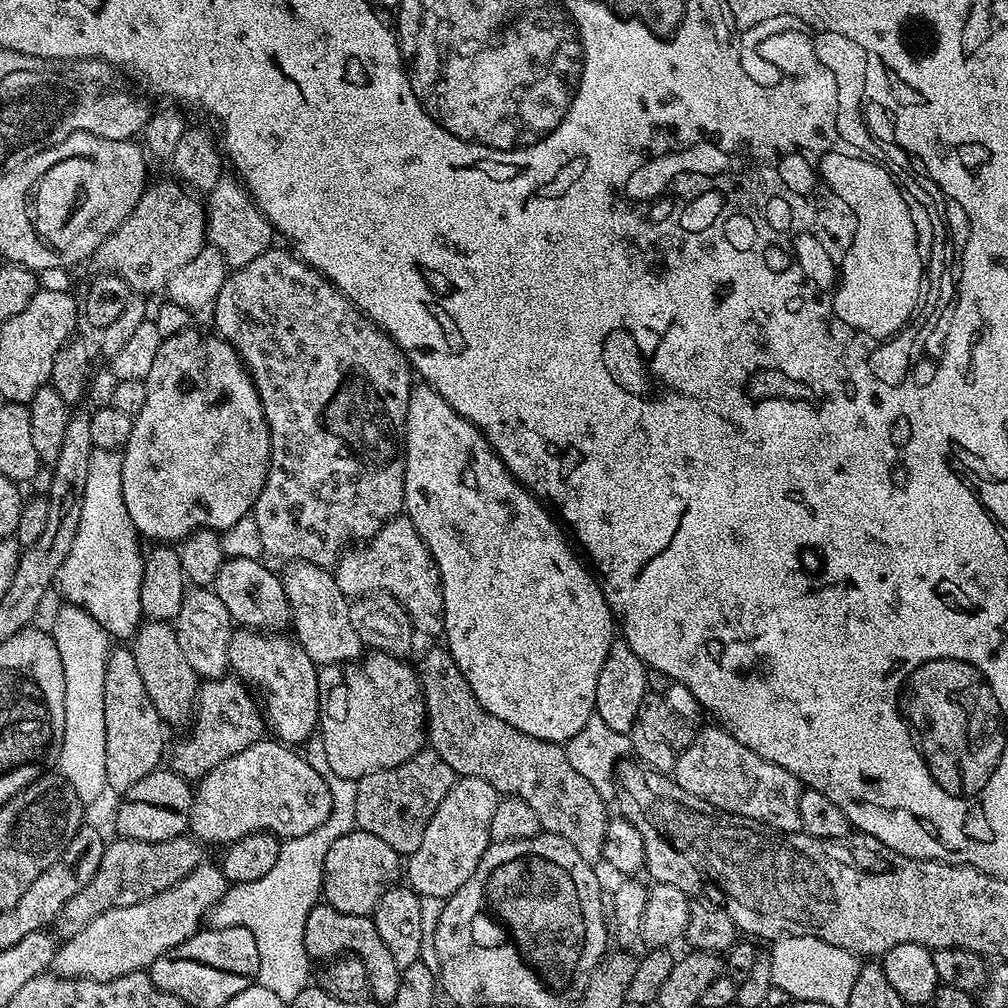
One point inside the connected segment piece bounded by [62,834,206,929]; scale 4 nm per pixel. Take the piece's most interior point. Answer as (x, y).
(131, 870)

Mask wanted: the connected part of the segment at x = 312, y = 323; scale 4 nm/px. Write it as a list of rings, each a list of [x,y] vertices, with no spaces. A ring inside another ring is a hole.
[[[279,246],[267,248],[265,252],[258,254],[258,258],[254,258],[254,262],[246,262],[246,266],[229,271],[227,278],[224,279],[222,290],[218,290],[215,304],[211,305],[210,313],[212,312],[212,320],[216,323],[215,331],[230,346],[234,346],[234,350],[240,355],[240,361],[244,363],[245,368],[248,369],[248,373],[252,376],[252,381],[258,390],[258,398],[262,402],[262,410],[266,414],[266,422],[270,430],[270,446],[272,447],[272,453],[270,454],[270,462],[268,463],[268,477],[262,486],[262,494],[258,494],[254,509],[254,517],[262,536],[264,551],[268,556],[272,555],[274,559],[284,560],[283,562],[305,560],[311,564],[332,566],[335,565],[345,549],[353,542],[367,542],[371,540],[373,536],[378,534],[378,530],[382,530],[382,526],[387,520],[393,520],[395,516],[401,515],[404,507],[404,483],[406,482],[406,466],[404,465],[404,427],[406,426],[406,406],[410,402],[410,394],[414,387],[414,369],[412,365],[409,364],[408,359],[405,358],[404,351],[392,341],[392,337],[389,336],[388,333],[382,331],[370,317],[358,311],[358,309],[332,285],[331,280],[327,280],[321,272],[314,270],[307,262],[289,251],[287,247],[284,248],[279,248]]]

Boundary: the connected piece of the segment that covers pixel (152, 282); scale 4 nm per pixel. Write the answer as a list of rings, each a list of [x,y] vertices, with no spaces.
[[[177,181],[174,182],[160,182],[145,189],[138,206],[127,220],[95,251],[90,261],[95,271],[120,276],[131,291],[148,296],[150,292],[163,291],[168,285],[168,279],[198,256],[207,243],[207,211],[201,201],[199,203],[194,198],[187,198],[182,192],[183,187]]]

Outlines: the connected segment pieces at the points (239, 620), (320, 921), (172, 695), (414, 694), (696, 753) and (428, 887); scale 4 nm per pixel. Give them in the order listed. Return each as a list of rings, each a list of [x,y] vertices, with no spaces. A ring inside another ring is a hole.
[[[238,557],[225,559],[216,575],[214,590],[218,598],[222,598],[226,610],[230,610],[233,621],[237,625],[257,632],[284,630],[289,627],[292,607],[286,598],[284,581],[277,573],[275,576],[259,559]]]
[[[318,902],[312,907],[310,914],[306,914],[304,944],[309,950],[349,948],[347,951],[365,964],[370,996],[377,1005],[391,1005],[392,999],[398,994],[401,968],[394,962],[390,949],[382,943],[382,937],[378,935],[378,926],[374,926],[371,916],[342,914],[342,910],[334,910],[334,906],[330,906],[327,902]]]
[[[145,619],[132,637],[130,647],[134,663],[138,666],[138,675],[146,685],[146,694],[150,694],[150,702],[154,702],[154,710],[158,710],[161,720],[168,726],[187,725],[194,716],[201,681],[194,666],[190,666],[190,661],[186,659],[186,654],[182,654],[175,627],[167,620]]]
[[[375,651],[368,655],[363,657],[362,663],[356,662],[348,667],[343,664],[326,664],[318,671],[318,735],[326,746],[326,762],[330,762],[330,770],[338,778],[347,780],[358,781],[371,772],[400,766],[426,744],[424,691],[420,688],[417,669],[413,665],[411,668],[407,664],[409,661],[399,656]]]
[[[719,726],[700,728],[694,742],[690,746],[679,749],[676,757],[674,779],[682,790],[694,794],[694,798],[702,798],[702,802],[710,802],[710,806],[718,806],[718,810],[729,812],[742,818],[750,818],[759,824],[767,824],[777,832],[798,832],[802,829],[802,814],[798,810],[802,785],[799,778],[790,774],[790,770],[782,770],[774,762],[766,762],[750,746],[742,746],[738,738],[734,738],[726,729]]]
[[[473,776],[459,777],[429,821],[418,850],[406,862],[407,883],[426,897],[448,899],[474,874],[482,854],[491,844],[490,825],[500,793],[490,782]]]

